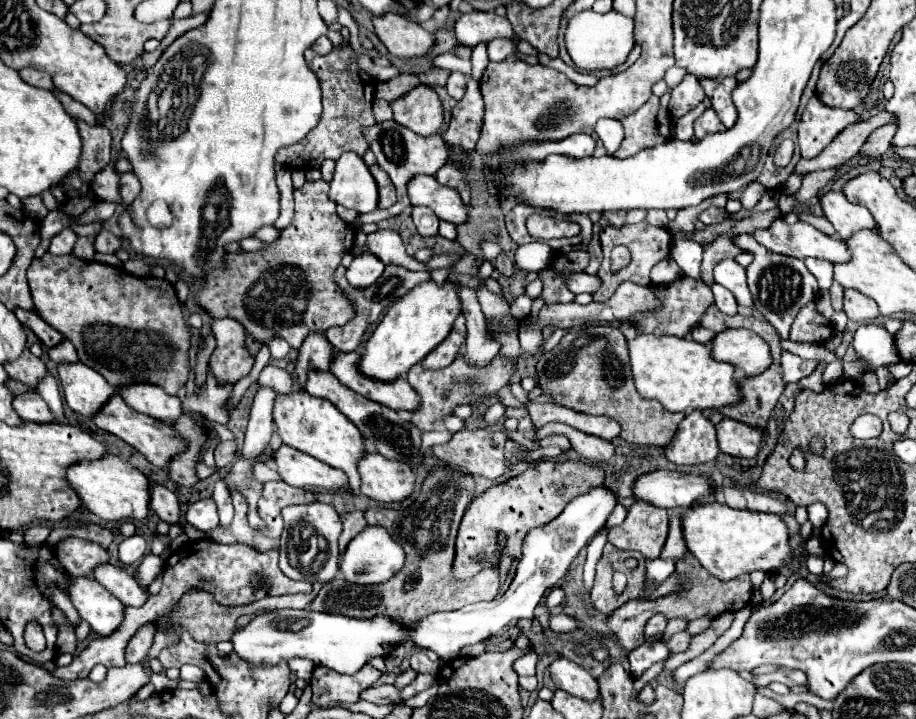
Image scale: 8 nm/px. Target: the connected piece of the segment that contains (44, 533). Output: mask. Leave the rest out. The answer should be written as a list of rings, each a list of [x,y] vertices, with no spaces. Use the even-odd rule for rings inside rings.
[[[36,524],[32,528],[28,528],[24,532],[24,542],[26,544],[44,544],[44,540],[48,538],[50,534],[50,528],[48,526],[42,526],[42,524]]]

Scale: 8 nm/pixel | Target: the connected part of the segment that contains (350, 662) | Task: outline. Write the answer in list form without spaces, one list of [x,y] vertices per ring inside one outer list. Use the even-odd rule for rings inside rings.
[[[270,610],[260,616],[254,616],[246,626],[236,626],[230,642],[234,644],[234,652],[248,664],[252,666],[276,666],[280,662],[290,662],[292,658],[308,658],[314,664],[328,666],[336,672],[342,674],[354,674],[360,670],[372,656],[386,656],[390,654],[396,646],[402,644],[402,626],[388,616],[376,616],[372,620],[356,620],[356,618],[346,618],[338,614],[324,614],[324,612],[312,612],[312,610]],[[278,620],[286,620],[286,630],[278,630],[274,624]]]

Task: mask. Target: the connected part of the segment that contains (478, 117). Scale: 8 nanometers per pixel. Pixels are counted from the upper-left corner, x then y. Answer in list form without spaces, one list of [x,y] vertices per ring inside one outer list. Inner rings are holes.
[[[470,80],[464,98],[452,110],[452,120],[448,130],[442,134],[442,138],[454,146],[458,158],[462,152],[474,150],[474,144],[482,128],[482,116],[484,116],[484,102],[478,82]]]

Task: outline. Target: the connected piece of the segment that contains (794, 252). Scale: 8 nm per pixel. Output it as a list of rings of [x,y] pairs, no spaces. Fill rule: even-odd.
[[[776,218],[770,228],[760,228],[752,236],[764,248],[794,258],[814,256],[824,258],[828,262],[850,260],[850,252],[846,250],[844,242],[822,234],[806,222],[788,224],[784,218]]]

